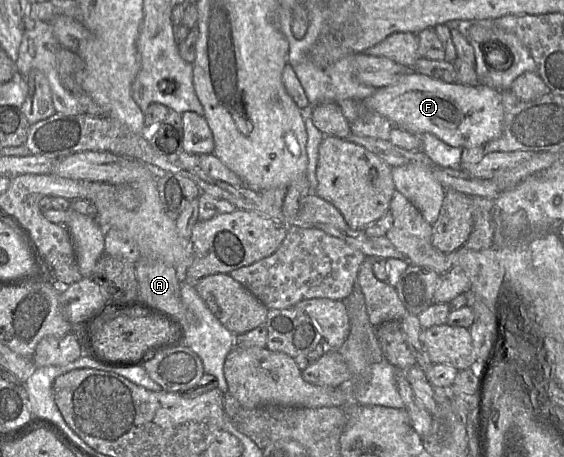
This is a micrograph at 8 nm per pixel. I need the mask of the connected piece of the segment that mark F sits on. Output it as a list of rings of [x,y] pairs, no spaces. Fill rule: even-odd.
[[[411,72],[396,84],[377,90],[363,102],[395,127],[417,136],[430,133],[449,146],[466,149],[497,139],[502,134],[504,109],[501,92],[481,84],[449,84]]]

